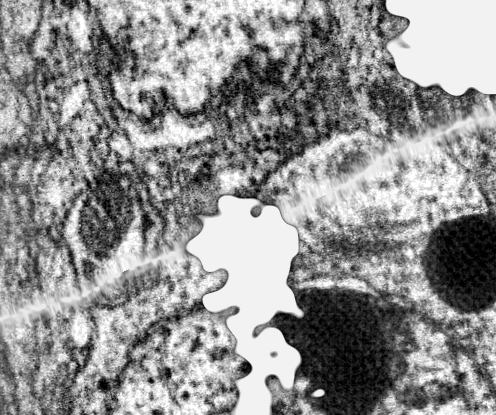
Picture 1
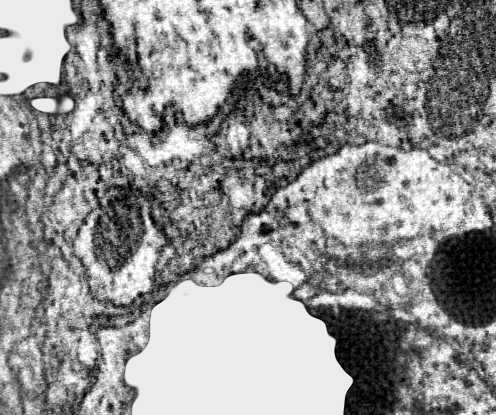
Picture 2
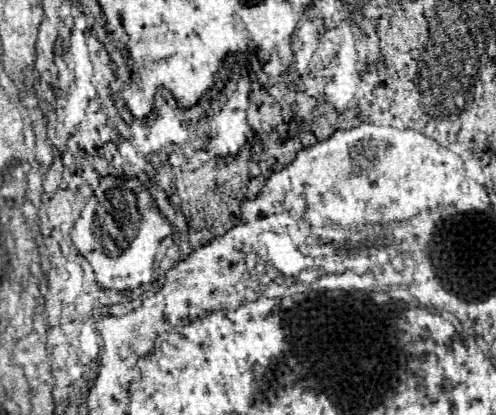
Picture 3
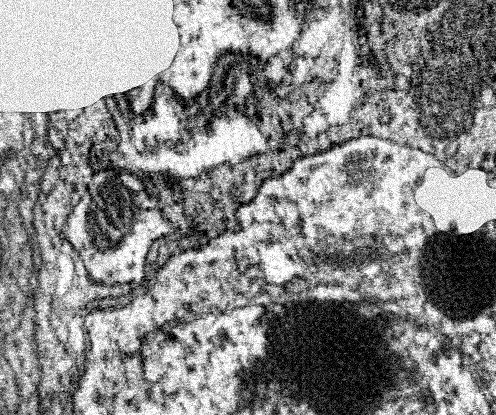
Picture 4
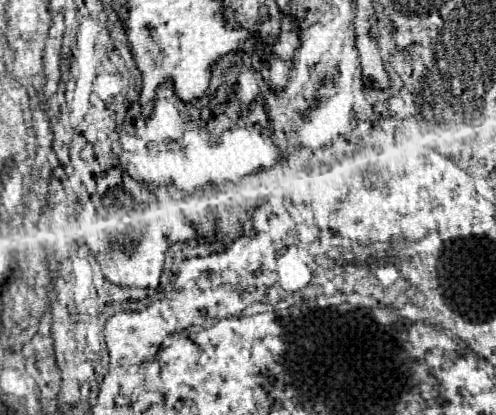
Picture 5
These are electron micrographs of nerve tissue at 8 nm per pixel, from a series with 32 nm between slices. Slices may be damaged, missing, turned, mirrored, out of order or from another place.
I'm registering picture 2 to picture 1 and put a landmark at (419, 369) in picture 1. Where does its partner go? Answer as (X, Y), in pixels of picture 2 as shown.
(425, 384)

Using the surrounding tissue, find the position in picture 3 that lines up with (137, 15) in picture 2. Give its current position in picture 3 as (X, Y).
(125, 7)

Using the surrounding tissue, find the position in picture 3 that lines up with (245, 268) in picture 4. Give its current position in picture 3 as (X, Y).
(254, 262)

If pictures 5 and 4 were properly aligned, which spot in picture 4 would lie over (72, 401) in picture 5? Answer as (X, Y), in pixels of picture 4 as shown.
(55, 393)

